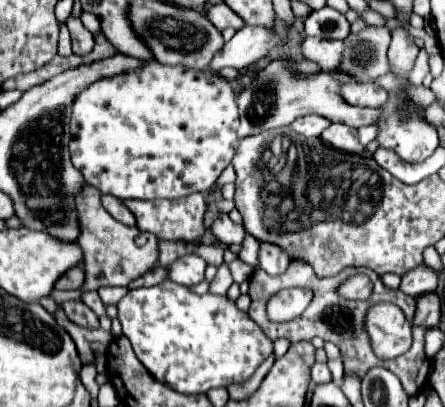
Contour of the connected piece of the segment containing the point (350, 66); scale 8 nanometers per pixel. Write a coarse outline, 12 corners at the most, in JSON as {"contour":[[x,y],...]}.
{"contour":[[364,27],[344,43],[340,67],[374,83],[390,71],[390,31]]}

